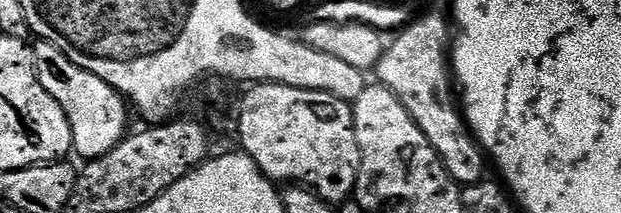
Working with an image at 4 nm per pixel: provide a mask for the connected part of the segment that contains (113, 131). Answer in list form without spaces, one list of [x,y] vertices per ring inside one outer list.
[[[39,40],[34,43],[33,49],[35,52],[37,80],[41,84],[41,88],[45,88],[45,92],[49,92],[49,96],[53,96],[53,100],[57,100],[57,104],[61,104],[61,108],[69,120],[71,144],[74,153],[76,155],[79,153],[80,159],[83,160],[105,156],[105,152],[112,150],[129,130],[129,127],[127,127],[127,110],[129,114],[129,106],[123,95],[118,90],[114,90],[109,84],[105,84],[105,80],[101,80],[101,76],[93,76],[93,72],[73,64],[53,44]]]

